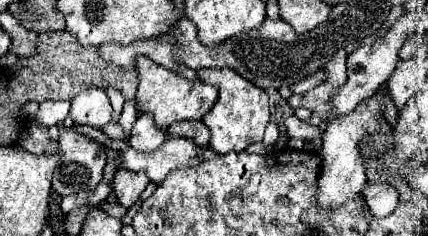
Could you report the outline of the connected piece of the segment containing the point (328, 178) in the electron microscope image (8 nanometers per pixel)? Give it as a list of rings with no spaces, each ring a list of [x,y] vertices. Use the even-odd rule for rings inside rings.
[[[377,94],[363,100],[351,114],[337,116],[327,124],[327,130],[323,132],[323,146],[319,150],[321,156],[321,172],[317,180],[317,206],[321,210],[335,210],[343,204],[347,204],[351,198],[357,198],[367,184],[365,176],[365,160],[361,156],[361,142],[367,140],[369,134],[379,130],[377,118],[383,114],[383,104]]]

